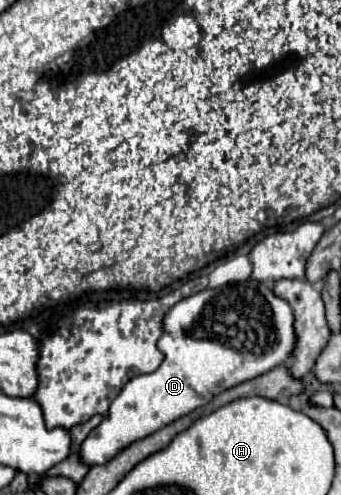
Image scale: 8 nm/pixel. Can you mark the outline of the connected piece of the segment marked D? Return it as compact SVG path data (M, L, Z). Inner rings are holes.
M247 279L239 283L229 283L217 289L205 289L199 291L183 301L179 301L163 321L163 335L157 341L159 351L165 355L163 363L157 367L157 371L133 377L121 393L115 397L109 409L109 417L101 421L97 429L91 431L91 435L81 445L81 461L87 465L103 465L109 459L113 459L123 447L129 443L143 439L161 427L173 423L175 419L191 413L197 407L203 407L209 403L215 395L243 383L249 379L255 379L267 371L271 371L277 365L283 365L295 343L295 331L293 331L293 311L287 301L275 297L269 285Z

